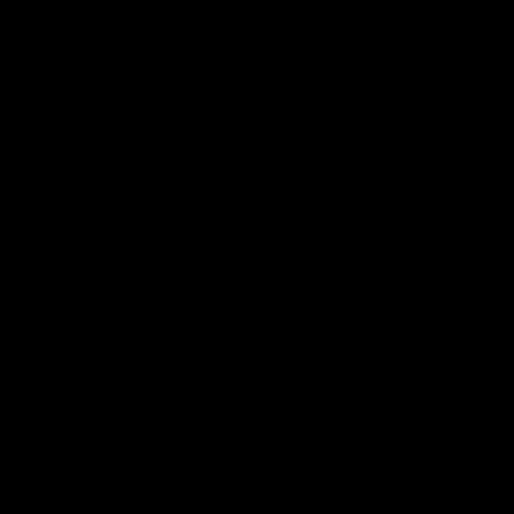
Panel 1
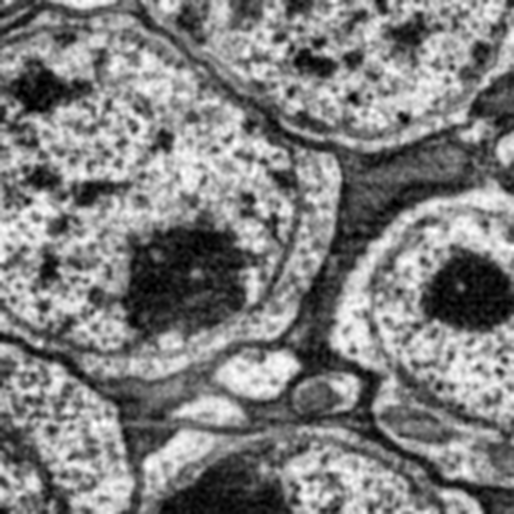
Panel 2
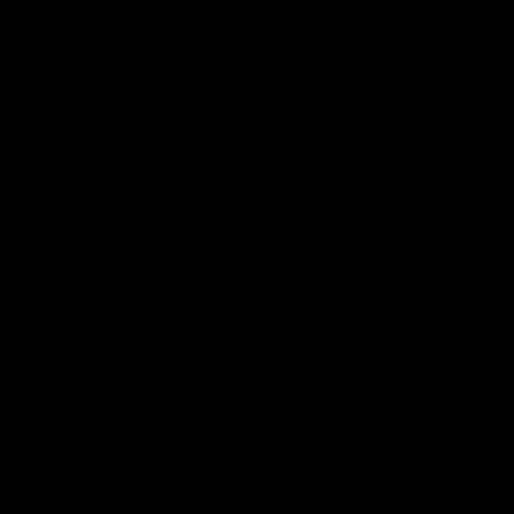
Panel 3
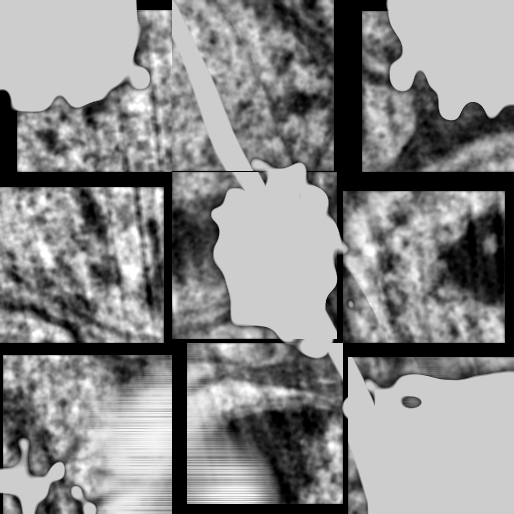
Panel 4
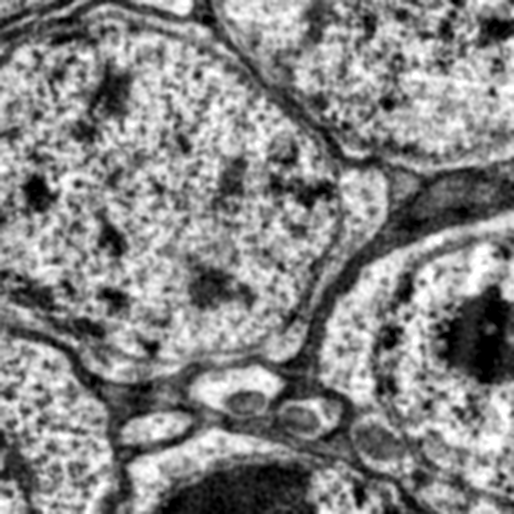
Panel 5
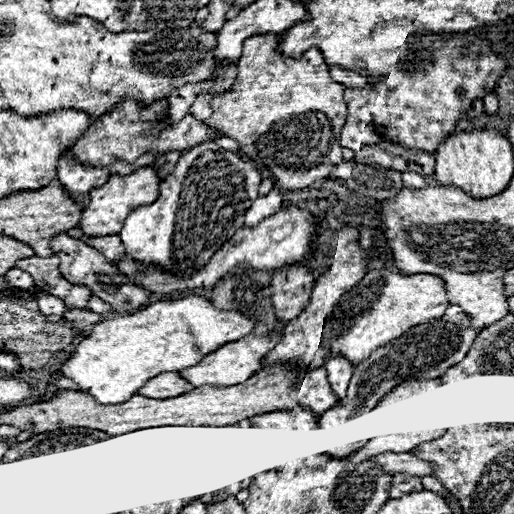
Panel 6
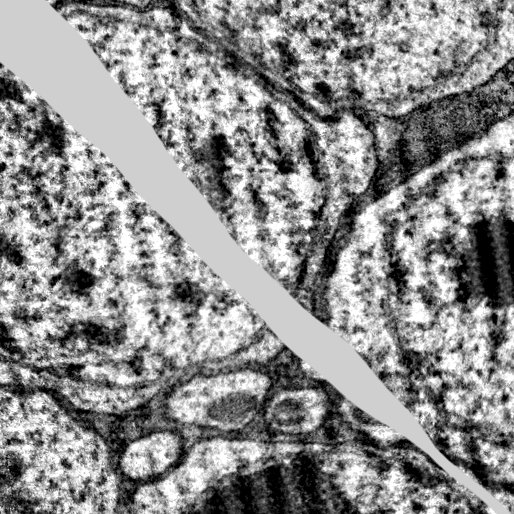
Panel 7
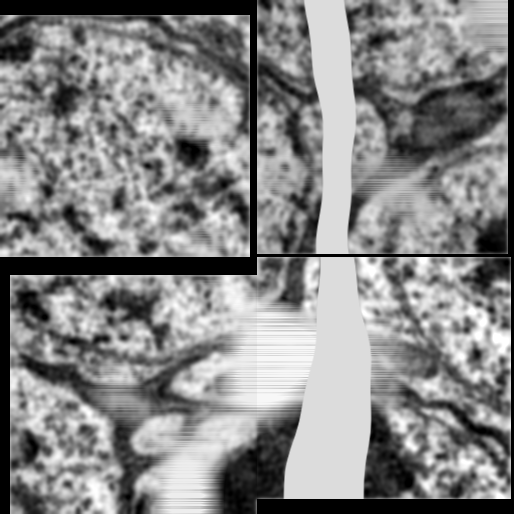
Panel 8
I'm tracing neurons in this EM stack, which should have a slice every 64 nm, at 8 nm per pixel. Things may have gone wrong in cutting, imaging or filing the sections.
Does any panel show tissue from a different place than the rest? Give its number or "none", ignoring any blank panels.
6

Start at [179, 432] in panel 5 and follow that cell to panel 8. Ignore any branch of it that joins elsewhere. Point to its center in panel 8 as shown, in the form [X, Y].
[157, 434]

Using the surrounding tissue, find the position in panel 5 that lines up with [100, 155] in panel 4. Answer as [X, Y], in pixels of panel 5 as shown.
[92, 183]

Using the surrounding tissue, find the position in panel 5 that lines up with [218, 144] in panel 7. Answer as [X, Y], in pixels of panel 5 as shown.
[236, 165]

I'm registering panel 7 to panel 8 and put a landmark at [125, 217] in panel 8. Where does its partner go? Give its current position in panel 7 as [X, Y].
[114, 248]

